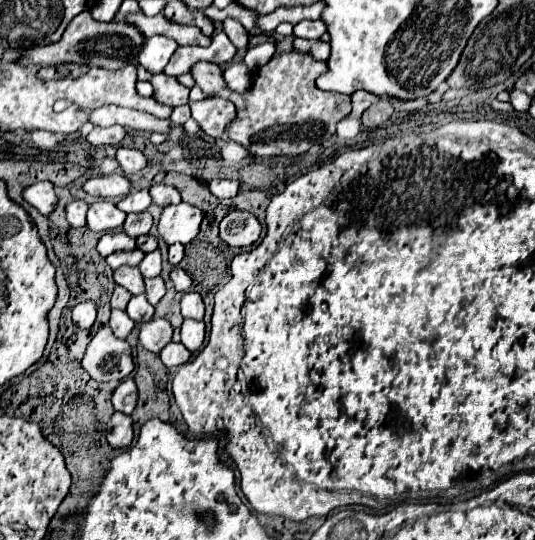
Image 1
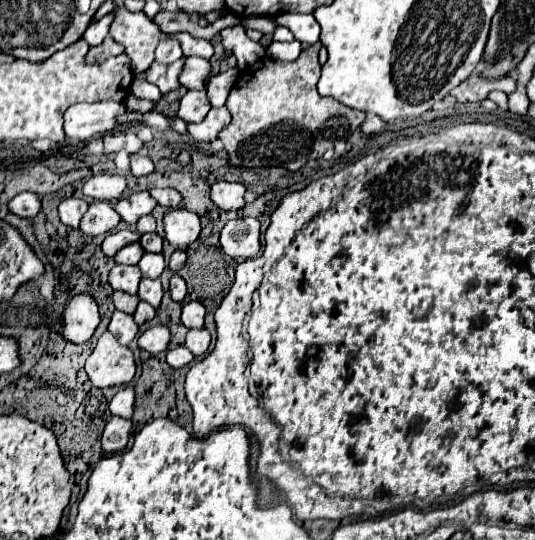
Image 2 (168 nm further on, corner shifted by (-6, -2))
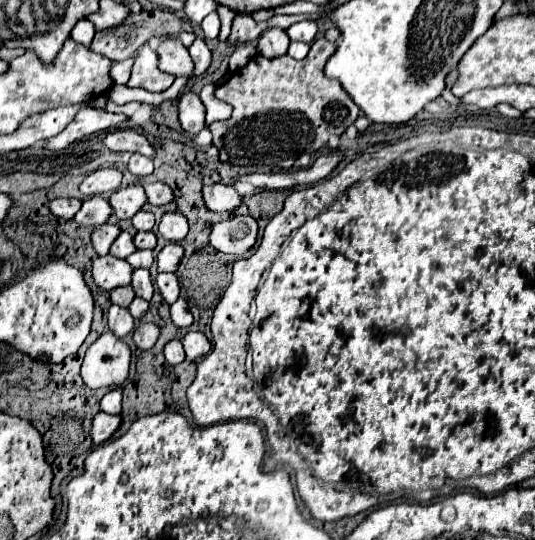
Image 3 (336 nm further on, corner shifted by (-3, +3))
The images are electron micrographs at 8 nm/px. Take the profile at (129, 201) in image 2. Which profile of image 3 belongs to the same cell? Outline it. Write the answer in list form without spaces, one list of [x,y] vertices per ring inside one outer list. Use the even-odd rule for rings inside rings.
[[[131,185],[127,189],[117,189],[113,191],[109,203],[119,219],[131,219],[143,205],[147,197],[141,185]]]

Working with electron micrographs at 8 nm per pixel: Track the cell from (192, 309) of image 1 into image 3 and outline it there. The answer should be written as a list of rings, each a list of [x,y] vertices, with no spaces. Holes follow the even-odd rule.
[[[179,297],[171,305],[171,321],[173,321],[175,327],[181,327],[181,329],[185,329],[185,327],[189,327],[193,323],[193,315],[189,313],[189,305],[187,305],[187,301],[183,297]]]

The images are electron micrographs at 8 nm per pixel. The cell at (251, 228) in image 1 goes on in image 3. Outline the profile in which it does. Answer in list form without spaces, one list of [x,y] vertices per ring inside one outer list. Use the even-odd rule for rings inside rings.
[[[249,215],[217,223],[209,235],[209,245],[227,255],[245,255],[257,241],[257,221]]]

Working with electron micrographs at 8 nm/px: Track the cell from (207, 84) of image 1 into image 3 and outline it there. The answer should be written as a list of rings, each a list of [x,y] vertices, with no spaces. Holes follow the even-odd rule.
[[[163,37],[157,45],[159,55],[159,69],[163,73],[175,75],[175,77],[191,77],[193,75],[193,63],[189,57],[187,47],[177,37]]]

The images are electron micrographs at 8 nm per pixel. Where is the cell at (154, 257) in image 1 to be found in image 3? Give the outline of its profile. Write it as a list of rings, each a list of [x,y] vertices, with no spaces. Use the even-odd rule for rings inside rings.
[[[147,249],[147,251],[135,251],[135,253],[131,253],[125,261],[127,261],[133,269],[137,269],[137,267],[149,269],[151,263],[153,263],[153,253],[151,253],[149,249]]]

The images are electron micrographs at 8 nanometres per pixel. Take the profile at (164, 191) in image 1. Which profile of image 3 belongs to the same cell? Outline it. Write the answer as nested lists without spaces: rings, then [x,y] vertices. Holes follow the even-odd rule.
[[[165,183],[145,185],[145,193],[147,193],[147,203],[151,203],[151,205],[167,205],[173,201],[171,189]]]

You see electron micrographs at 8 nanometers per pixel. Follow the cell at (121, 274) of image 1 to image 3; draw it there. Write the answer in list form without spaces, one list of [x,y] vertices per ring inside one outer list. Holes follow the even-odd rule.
[[[105,255],[105,257],[97,257],[93,261],[91,273],[93,273],[93,281],[99,289],[111,291],[115,287],[129,285],[133,269],[129,267],[127,261],[115,259],[113,255]]]

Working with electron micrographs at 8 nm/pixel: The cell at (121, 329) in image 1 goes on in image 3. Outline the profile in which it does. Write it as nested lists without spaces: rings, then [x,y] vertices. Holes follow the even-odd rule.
[[[119,305],[109,307],[109,331],[117,337],[125,337],[129,331],[133,331],[133,317],[127,309]]]

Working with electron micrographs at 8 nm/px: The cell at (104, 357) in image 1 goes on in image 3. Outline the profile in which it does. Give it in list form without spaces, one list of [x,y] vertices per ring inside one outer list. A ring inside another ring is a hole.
[[[111,331],[103,333],[85,353],[81,377],[89,389],[121,385],[127,379],[131,361],[129,347]]]

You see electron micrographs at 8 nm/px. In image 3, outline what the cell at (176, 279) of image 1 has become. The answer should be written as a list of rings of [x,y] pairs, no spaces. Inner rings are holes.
[[[159,273],[157,279],[155,279],[155,283],[157,283],[163,299],[165,299],[169,305],[175,303],[175,299],[179,297],[179,281],[177,281],[175,273]]]

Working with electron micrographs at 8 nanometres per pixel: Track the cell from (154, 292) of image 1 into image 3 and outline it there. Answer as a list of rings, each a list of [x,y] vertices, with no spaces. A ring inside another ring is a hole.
[[[135,269],[133,279],[131,279],[131,287],[137,297],[143,297],[145,301],[149,301],[153,295],[153,283],[149,277],[149,269]]]

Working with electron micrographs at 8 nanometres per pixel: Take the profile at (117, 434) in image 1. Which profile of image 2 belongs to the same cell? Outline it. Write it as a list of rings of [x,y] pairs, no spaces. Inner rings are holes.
[[[114,416],[102,434],[102,450],[104,452],[120,452],[128,446],[128,438],[130,438],[130,428],[132,422],[124,420],[120,416]]]

